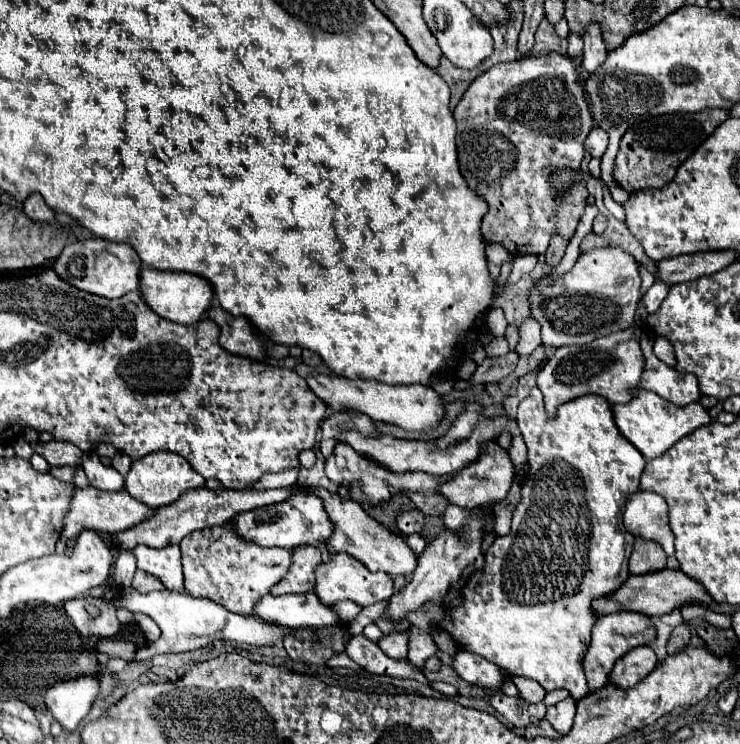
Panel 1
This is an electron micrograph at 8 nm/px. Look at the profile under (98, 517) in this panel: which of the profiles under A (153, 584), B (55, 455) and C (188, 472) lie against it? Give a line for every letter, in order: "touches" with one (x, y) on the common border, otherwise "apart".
A: apart
B: apart
C: touches (138, 499)

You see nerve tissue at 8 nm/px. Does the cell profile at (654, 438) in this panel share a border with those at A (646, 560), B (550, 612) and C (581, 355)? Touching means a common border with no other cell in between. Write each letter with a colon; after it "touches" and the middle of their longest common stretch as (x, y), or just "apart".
A: apart
B: touches (625, 437)
C: touches (628, 399)

